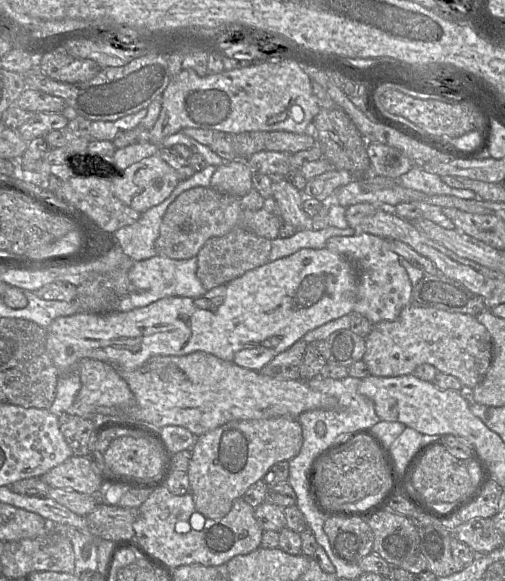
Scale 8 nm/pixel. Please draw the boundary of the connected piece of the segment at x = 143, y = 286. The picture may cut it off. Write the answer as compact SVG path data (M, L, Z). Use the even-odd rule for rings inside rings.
M155 255L142 261L134 261L128 271L128 277L133 285L133 291L121 299L114 308L114 311L127 312L135 308L147 306L150 303L165 297L201 297L207 290L196 276L196 270L196 257L175 260Z

